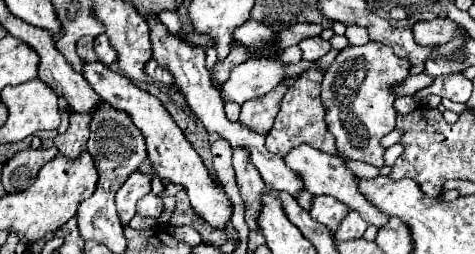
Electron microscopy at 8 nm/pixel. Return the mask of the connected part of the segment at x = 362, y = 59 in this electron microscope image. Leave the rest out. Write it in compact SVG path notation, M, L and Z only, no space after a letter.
M368 42L364 46L346 46L338 58L334 60L334 66L326 70L322 80L322 106L326 108L326 124L328 130L336 136L336 154L344 160L362 160L366 164L372 164L376 168L384 166L384 146L380 144L380 138L386 136L396 128L396 108L394 100L398 98L392 88L402 84L406 76L410 74L412 64L406 58L400 58L394 54L394 50L380 42Z

